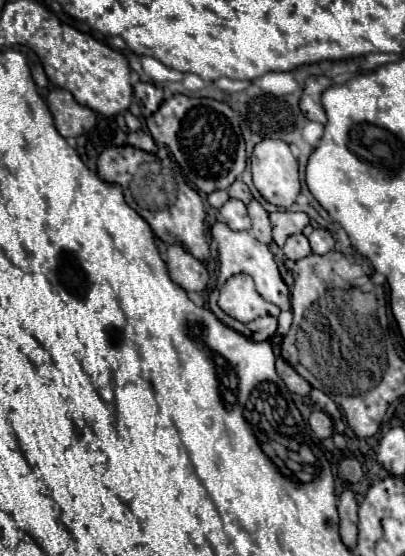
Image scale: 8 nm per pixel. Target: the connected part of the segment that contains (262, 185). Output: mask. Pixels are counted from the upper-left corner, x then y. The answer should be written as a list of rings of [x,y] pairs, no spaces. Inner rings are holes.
[[[263,139],[261,143],[257,143],[251,155],[251,173],[253,173],[253,183],[265,201],[283,209],[289,209],[295,203],[301,189],[299,173],[297,173],[297,159],[293,157],[285,141]]]

